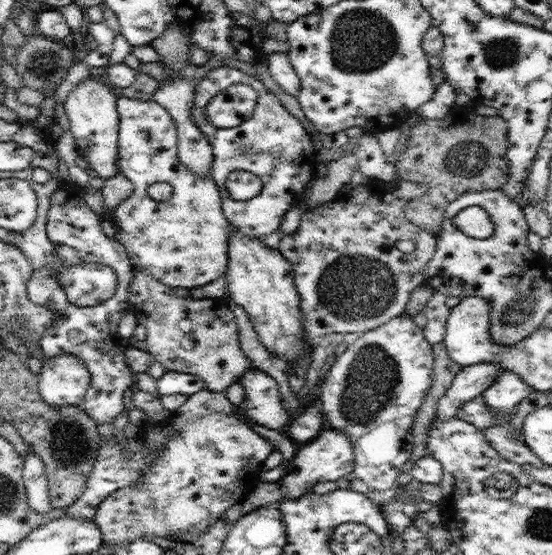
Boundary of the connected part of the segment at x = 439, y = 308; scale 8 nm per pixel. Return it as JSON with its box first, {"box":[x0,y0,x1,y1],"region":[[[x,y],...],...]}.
{"box":[423,292,451,345],"region":[[[434,292],[423,309],[426,316],[426,325],[423,327],[424,339],[433,345],[442,343],[446,335],[446,320],[451,310],[446,307],[446,300],[447,297],[442,293]]]}

